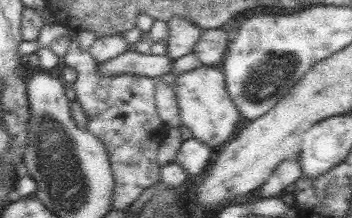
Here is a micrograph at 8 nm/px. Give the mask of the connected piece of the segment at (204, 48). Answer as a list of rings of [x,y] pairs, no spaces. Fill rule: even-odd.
[[[221,29],[202,30],[198,42],[194,45],[194,53],[206,66],[219,66],[228,49],[228,32]]]

